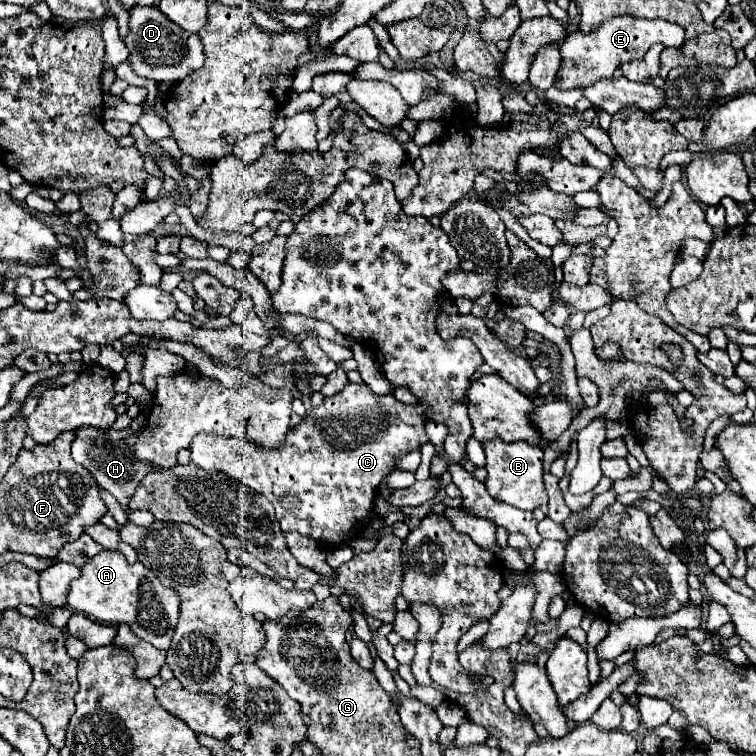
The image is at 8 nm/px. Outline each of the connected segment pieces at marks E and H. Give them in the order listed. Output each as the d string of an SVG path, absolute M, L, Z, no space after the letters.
M620 14L614 18L608 18L598 26L598 30L592 30L590 34L572 32L566 42L560 46L562 54L562 66L556 74L554 86L558 90L572 90L572 88L586 88L592 86L600 78L610 78L612 72L622 64L636 58L644 58L644 54L650 50L652 44L662 42L664 46L680 48L684 44L684 30L682 26L666 20L648 20L648 18L634 18L632 14Z
M82 426L76 430L76 438L72 442L72 458L74 458L74 462L78 462L86 470L90 470L90 474L94 474L94 480L98 482L98 486L108 490L122 506L126 506L130 502L130 498L134 496L134 490L142 482L142 478L146 474L150 474L150 466L146 466L146 462L134 458L134 450L130 444L126 444L124 438L114 442L108 438L108 430L94 428L94 426Z

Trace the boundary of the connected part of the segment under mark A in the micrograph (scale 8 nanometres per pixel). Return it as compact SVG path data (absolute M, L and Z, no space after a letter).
M102 550L82 568L82 576L72 582L66 604L72 612L92 616L108 626L128 624L138 638L162 650L168 650L180 618L178 592L162 586L142 562L128 564L122 554L112 550Z

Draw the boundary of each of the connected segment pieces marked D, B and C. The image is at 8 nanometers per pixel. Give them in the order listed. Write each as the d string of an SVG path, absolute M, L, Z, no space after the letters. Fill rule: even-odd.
M134 6L130 10L128 34L124 38L126 48L130 50L128 62L134 74L154 80L156 84L162 82L178 82L186 78L190 72L202 68L204 52L200 36L174 26L156 6Z
M500 438L486 440L482 446L486 452L484 468L488 472L486 488L492 498L512 504L512 506L518 506L522 510L536 510L538 506L548 502L548 494L546 494L544 480L542 480L542 456L544 454L540 448L526 446L526 442L506 444Z
M348 382L338 394L324 398L322 406L312 408L298 426L290 428L286 442L278 446L278 450L262 450L262 446L254 446L254 442L246 438L198 434L190 444L190 452L192 462L196 462L202 470L220 470L268 498L274 504L282 532L298 532L302 536L314 538L316 542L338 546L340 542L346 542L350 534L356 534L362 526L370 524L372 500L380 482L390 472L394 472L396 458L420 450L420 446L428 442L424 426L430 420L428 408L418 402L402 404L390 394L374 394L364 382Z

